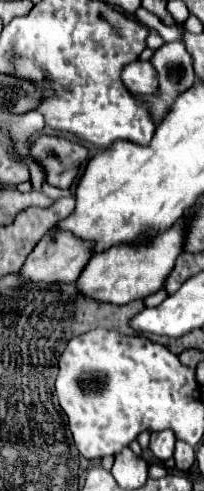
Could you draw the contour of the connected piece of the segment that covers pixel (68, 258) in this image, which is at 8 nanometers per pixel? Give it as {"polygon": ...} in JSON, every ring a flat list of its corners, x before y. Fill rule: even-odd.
{"polygon":[[61,232,59,236,49,234,41,238,41,242,25,260,21,268,21,276,33,282,75,282,91,256,93,252,87,252,87,244,83,244,83,240,75,240,71,232]]}

